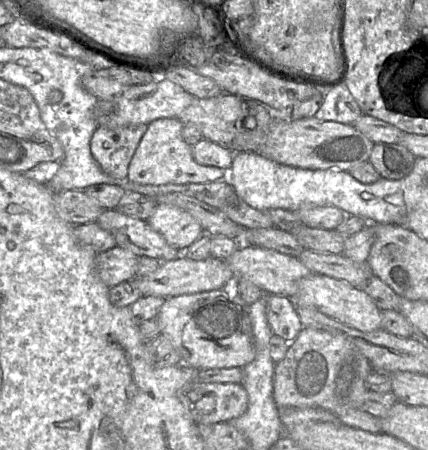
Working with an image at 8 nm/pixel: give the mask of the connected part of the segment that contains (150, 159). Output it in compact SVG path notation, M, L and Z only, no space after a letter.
M178 118L158 119L148 124L147 131L130 161L127 179L140 185L203 184L227 179L228 171L213 166L200 165L194 160L192 146L187 144L182 138L182 128L183 123Z

